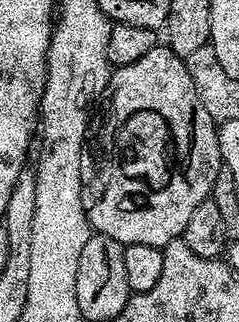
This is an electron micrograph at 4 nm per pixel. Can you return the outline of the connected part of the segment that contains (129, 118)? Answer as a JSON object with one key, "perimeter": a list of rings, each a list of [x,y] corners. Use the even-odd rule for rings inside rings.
{"perimeter":[[[167,46],[152,48],[143,58],[138,58],[138,62],[116,68],[109,75],[107,90],[116,92],[114,123],[120,165],[110,177],[112,188],[108,188],[108,196],[87,209],[88,223],[99,235],[114,238],[122,245],[141,244],[163,249],[171,240],[183,237],[186,222],[190,222],[190,214],[194,214],[198,202],[212,195],[214,178],[218,178],[222,167],[217,121],[206,114],[198,90],[194,90],[185,57],[174,54],[174,50]]]}

